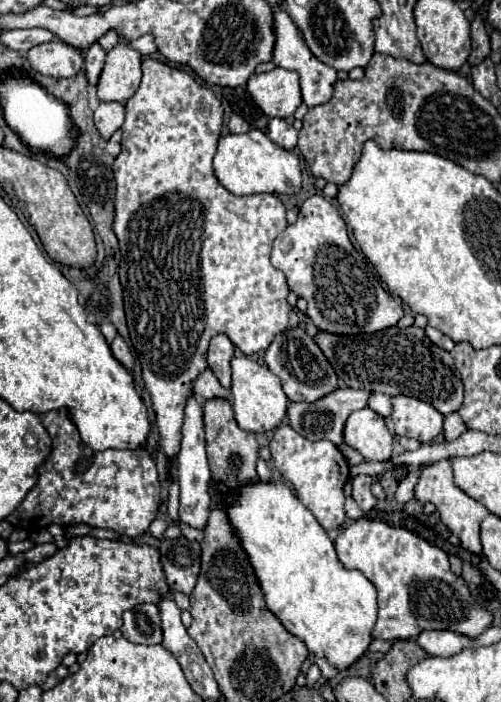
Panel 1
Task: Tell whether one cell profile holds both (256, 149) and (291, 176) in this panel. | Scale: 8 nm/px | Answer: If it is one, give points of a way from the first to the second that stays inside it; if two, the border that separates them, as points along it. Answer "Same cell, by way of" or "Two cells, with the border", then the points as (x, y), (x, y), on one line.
Same cell, by way of (273, 161), (287, 167)

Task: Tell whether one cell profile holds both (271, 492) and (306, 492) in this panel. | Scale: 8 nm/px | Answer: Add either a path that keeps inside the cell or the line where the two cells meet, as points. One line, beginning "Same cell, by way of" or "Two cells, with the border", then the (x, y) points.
Two cells, with the border (280, 478), (291, 486), (297, 499), (315, 515), (319, 525), (325, 531), (331, 533)

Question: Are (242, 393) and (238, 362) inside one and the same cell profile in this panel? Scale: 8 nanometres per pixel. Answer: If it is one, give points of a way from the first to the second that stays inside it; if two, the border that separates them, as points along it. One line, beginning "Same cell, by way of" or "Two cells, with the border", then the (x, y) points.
Same cell, by way of (240, 378)

